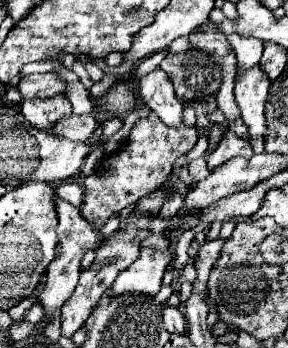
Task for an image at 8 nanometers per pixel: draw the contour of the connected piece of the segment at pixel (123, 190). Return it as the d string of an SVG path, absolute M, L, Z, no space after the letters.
M154 113L148 119L136 121L136 125L130 131L128 141L118 149L116 155L104 159L102 167L86 177L84 181L84 203L82 203L82 215L92 227L102 229L116 211L134 205L144 195L156 191L156 187L162 187L172 173L172 167L176 159L184 153L188 153L198 141L198 134L194 126L183 125L179 129L164 125Z

